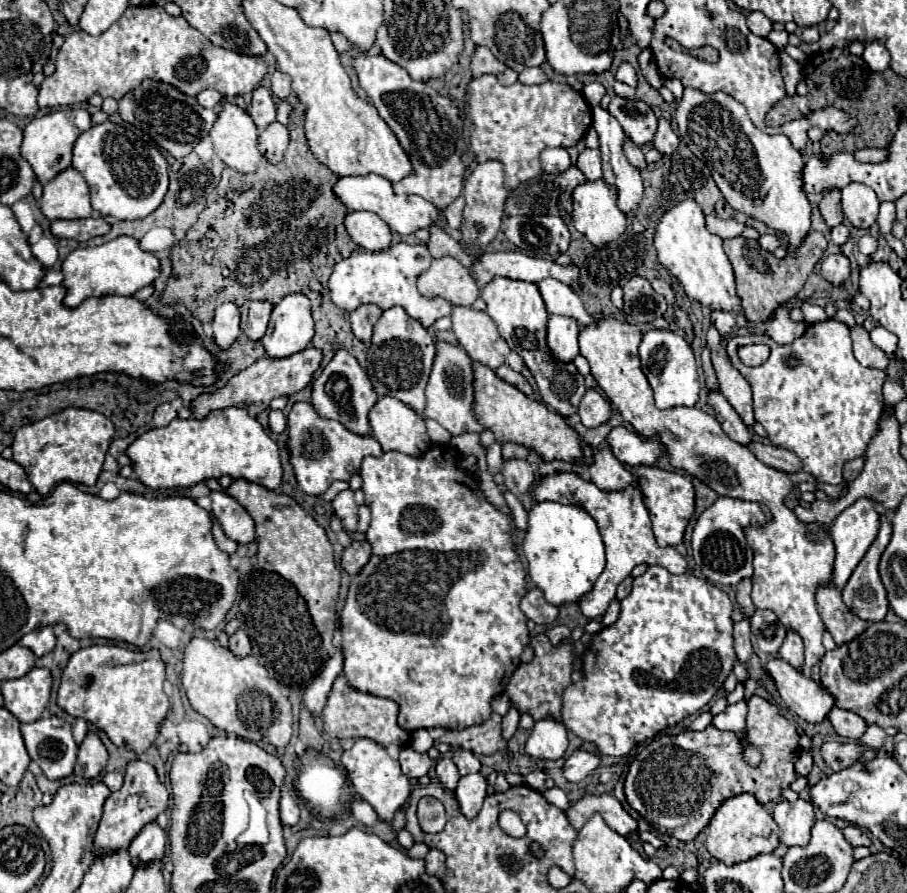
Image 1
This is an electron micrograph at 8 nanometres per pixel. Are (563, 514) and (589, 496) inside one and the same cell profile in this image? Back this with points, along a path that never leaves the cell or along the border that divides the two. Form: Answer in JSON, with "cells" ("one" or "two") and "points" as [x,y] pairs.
{"cells":"two","points":[[536,502],[554,501],[562,502],[563,505],[577,503],[582,510],[586,510],[595,520],[603,540],[606,565],[591,589]]}

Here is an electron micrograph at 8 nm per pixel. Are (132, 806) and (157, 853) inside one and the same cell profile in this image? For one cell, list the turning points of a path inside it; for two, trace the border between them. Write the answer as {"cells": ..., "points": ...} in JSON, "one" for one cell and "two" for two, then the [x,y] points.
{"cells":"two","points":[[128,850],[131,841],[133,841],[133,839],[143,830],[143,827],[145,827],[145,825],[148,825],[149,823],[156,822]]}

